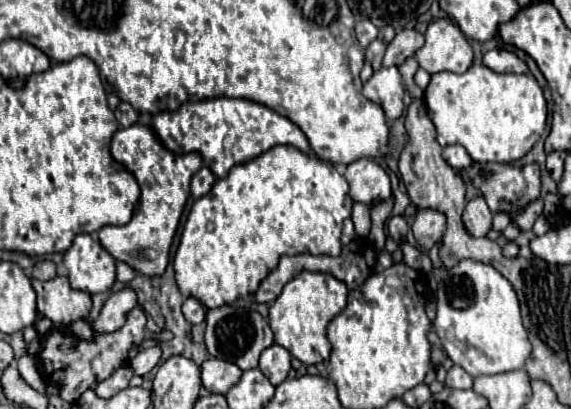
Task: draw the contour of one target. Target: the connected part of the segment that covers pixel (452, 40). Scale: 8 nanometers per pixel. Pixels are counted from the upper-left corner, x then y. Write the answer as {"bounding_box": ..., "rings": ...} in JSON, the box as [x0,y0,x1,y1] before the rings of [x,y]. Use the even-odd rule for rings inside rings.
{"bounding_box":[415,18,473,72],"rings":[[[449,18],[433,20],[425,30],[425,44],[415,52],[423,70],[435,72],[465,72],[473,64],[473,48],[465,34]]]}

